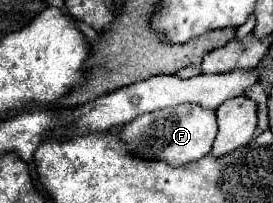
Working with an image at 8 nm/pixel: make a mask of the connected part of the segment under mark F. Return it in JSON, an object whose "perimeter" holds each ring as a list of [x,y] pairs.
{"perimeter":[[[178,104],[174,108],[162,108],[138,116],[130,124],[126,124],[120,134],[130,152],[142,158],[164,160],[172,166],[184,166],[188,162],[200,160],[210,152],[214,134],[218,134],[218,122],[214,110],[210,108],[202,108],[198,104]]]}

